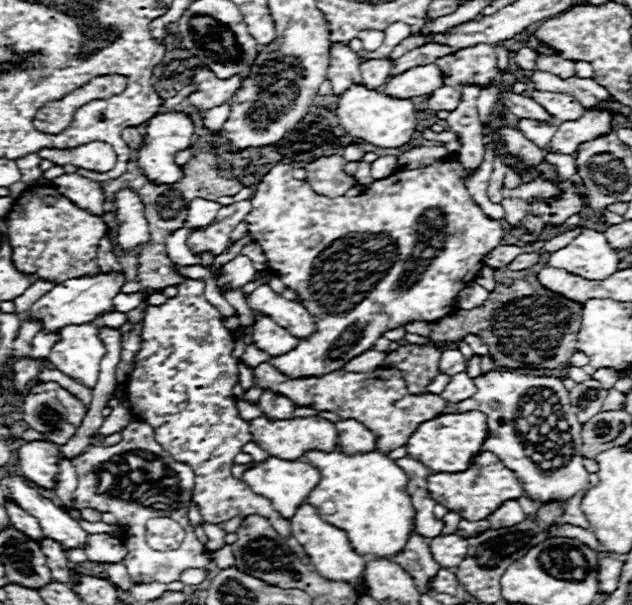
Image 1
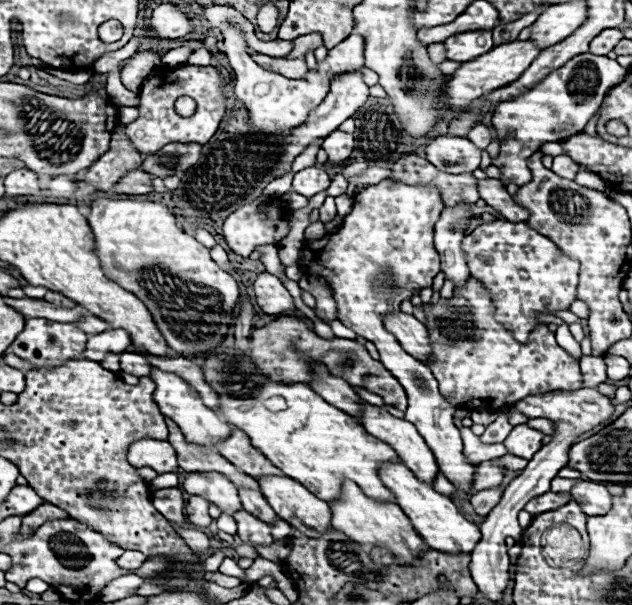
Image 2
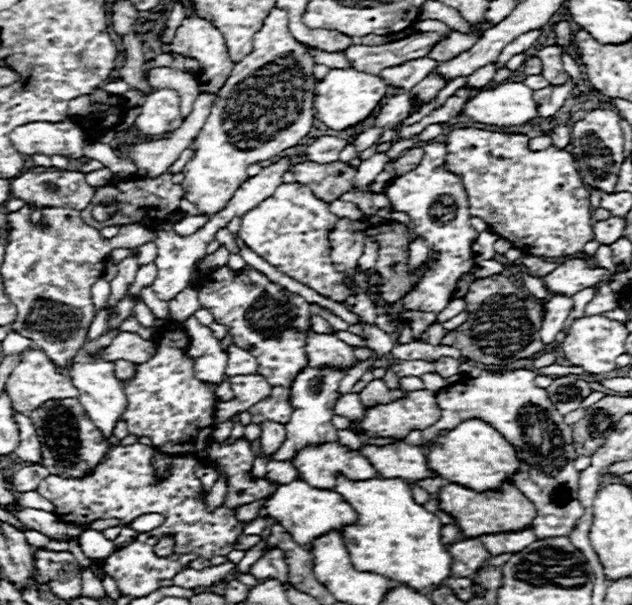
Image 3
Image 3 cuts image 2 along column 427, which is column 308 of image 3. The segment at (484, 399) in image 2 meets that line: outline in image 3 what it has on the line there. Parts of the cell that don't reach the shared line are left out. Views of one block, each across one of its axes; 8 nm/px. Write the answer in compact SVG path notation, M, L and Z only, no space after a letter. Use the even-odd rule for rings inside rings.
M226 266L214 270L208 278L202 280L198 298L200 298L202 308L208 308L212 312L214 320L224 324L228 328L228 332L232 332L234 342L238 346L242 346L244 350L248 350L258 360L258 374L262 374L270 382L270 386L274 388L266 400L262 400L250 408L252 422L260 424L260 422L270 420L270 422L286 424L290 420L290 414L292 414L292 406L288 404L290 382L296 378L296 374L298 374L298 370L302 370L302 366L308 366L304 346L306 346L306 330L310 328L310 304L302 296L292 294L290 290L270 282L262 272L258 272L254 268L230 272Z

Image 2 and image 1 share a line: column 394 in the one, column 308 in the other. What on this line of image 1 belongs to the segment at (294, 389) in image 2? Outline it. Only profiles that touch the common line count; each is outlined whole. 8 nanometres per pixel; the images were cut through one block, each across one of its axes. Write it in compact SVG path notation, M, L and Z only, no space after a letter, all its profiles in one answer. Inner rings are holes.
M306 452L306 460L318 466L322 482L310 494L310 504L326 518L326 522L346 530L352 548L366 556L394 558L404 550L410 534L414 532L414 506L406 492L408 478L394 460L380 452L346 456L342 452Z

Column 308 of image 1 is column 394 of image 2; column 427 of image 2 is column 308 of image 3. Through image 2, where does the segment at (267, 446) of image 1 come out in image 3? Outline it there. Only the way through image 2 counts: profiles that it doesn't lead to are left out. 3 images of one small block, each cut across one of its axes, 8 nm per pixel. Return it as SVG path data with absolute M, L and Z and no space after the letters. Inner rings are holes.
M340 442L326 444L310 444L297 452L293 457L293 465L301 476L310 482L310 486L334 488L336 474L342 472L350 480L366 480L378 476L372 464L358 452Z

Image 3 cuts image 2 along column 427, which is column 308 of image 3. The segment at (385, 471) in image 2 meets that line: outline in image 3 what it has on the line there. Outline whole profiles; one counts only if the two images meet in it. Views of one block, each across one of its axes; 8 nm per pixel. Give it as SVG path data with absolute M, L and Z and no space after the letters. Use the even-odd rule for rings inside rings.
M294 480L290 484L278 484L278 488L268 496L264 502L264 508L268 510L270 518L284 526L284 530L298 542L300 546L314 542L314 538L330 532L340 530L342 524L350 524L356 520L356 512L352 506L334 490L320 490L312 488L304 480Z

